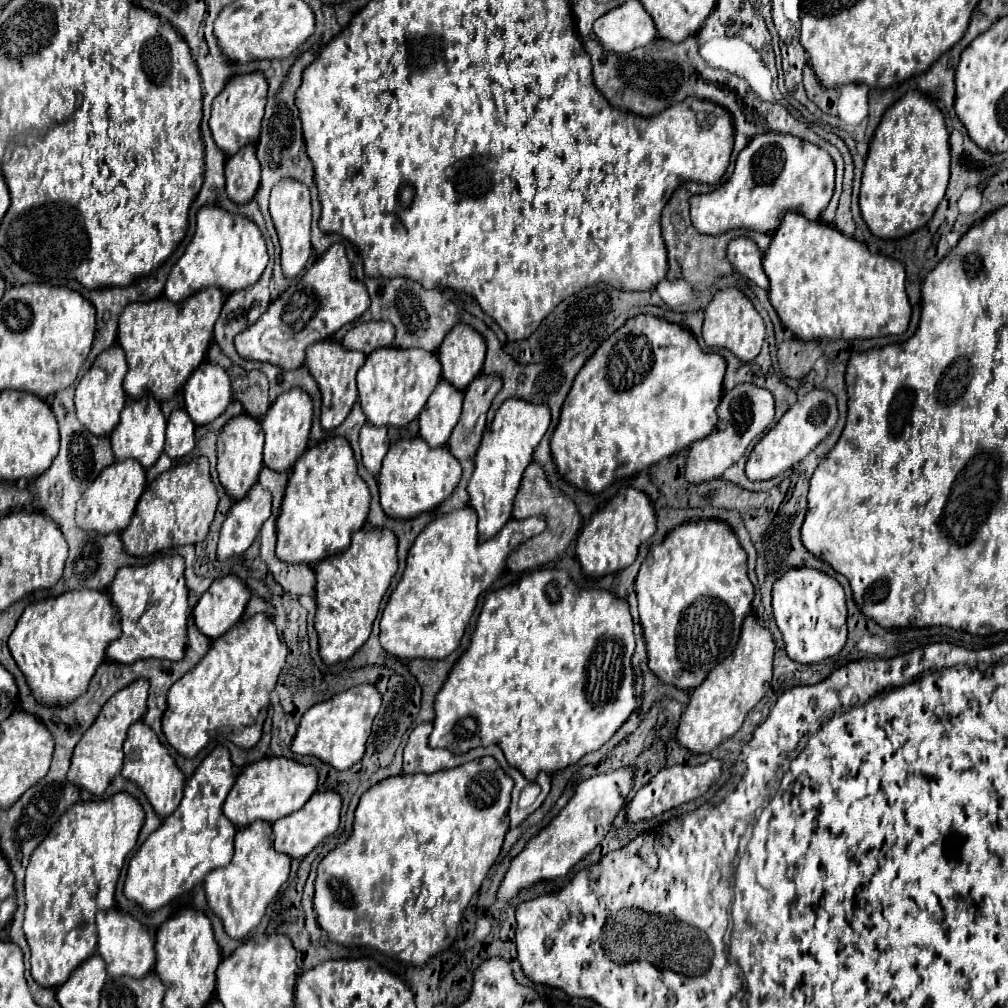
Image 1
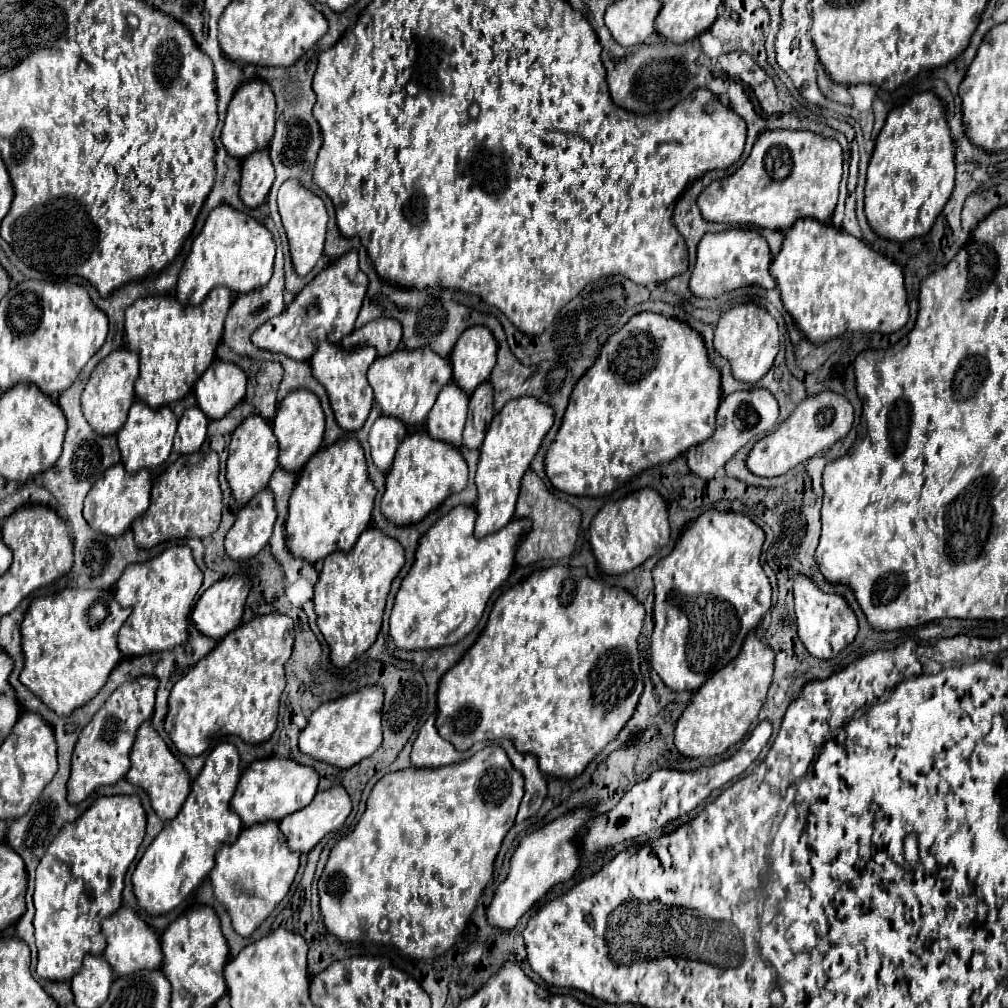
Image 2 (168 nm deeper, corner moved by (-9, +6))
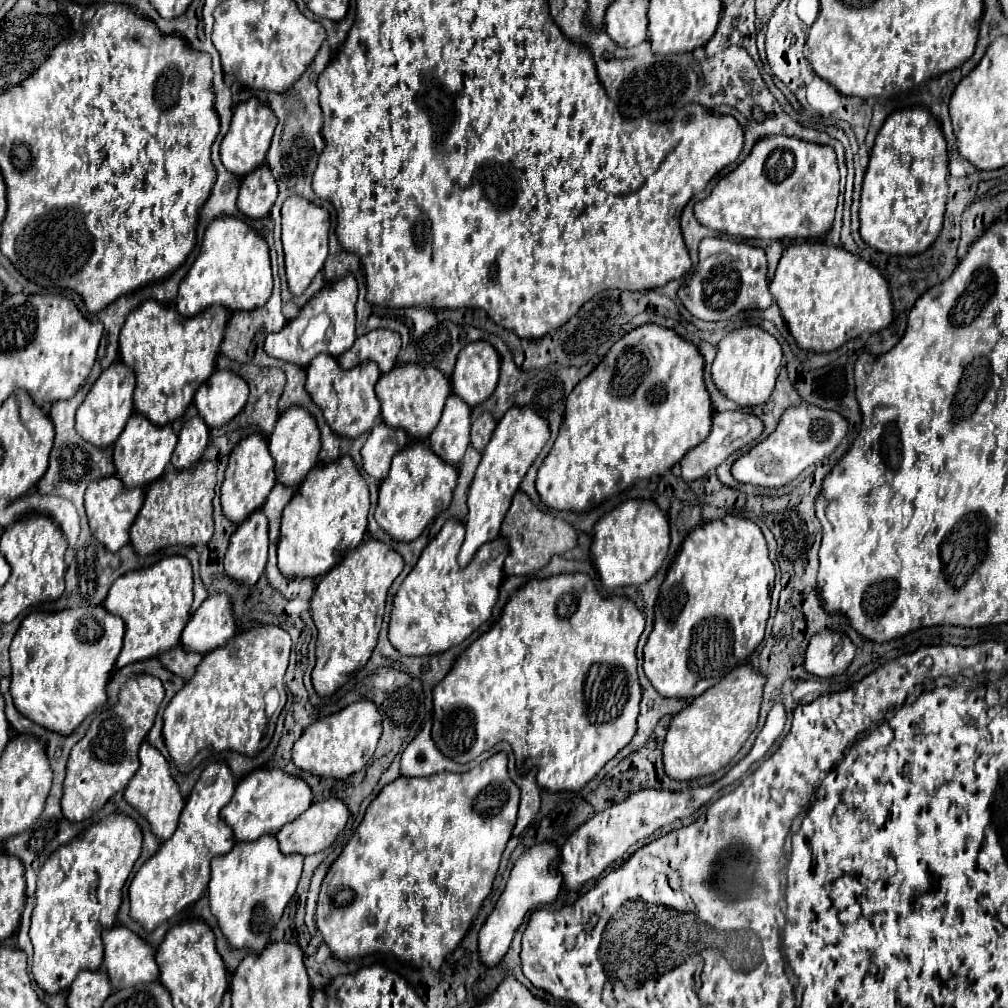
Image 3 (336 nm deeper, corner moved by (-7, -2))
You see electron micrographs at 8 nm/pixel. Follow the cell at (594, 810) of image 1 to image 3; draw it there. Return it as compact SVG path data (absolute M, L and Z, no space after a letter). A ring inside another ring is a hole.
M541 842L525 850L519 860L513 864L509 880L505 884L503 894L499 896L495 910L487 916L481 932L479 932L479 956L481 962L487 966L499 964L499 960L505 956L505 952L511 946L511 940L521 926L525 914L529 910L535 910L537 906L551 904L559 890L563 886L563 874L559 870L559 848L553 842Z

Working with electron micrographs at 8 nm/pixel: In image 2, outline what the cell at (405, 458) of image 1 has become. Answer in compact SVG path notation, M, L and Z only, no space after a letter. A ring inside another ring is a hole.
M409 434L409 438L405 438L397 448L397 458L387 474L381 512L397 526L415 524L437 508L449 494L461 492L467 484L467 472L465 458L453 446L431 440L427 434Z

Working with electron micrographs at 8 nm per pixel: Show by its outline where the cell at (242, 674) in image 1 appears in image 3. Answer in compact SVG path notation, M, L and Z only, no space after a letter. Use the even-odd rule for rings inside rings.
M259 626L229 640L227 646L205 654L195 676L173 696L163 714L165 746L185 774L193 770L207 754L235 750L255 756L273 738L277 716L285 704L283 674L289 664L291 638L279 626ZM277 688L281 694L279 708L269 716L265 712L265 694Z

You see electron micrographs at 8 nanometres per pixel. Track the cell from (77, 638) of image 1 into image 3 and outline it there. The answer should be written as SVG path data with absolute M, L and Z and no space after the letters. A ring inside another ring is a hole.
M87 606L87 608L69 608L57 612L31 612L19 626L13 644L11 644L11 696L15 708L31 718L33 722L45 726L47 730L59 734L71 734L85 716L93 714L101 704L105 704L107 682L111 678L111 670L121 652L125 634L125 622L109 614L103 606Z

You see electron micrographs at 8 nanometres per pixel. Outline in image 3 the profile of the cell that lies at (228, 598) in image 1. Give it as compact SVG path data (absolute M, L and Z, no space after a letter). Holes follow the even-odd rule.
M227 594L209 596L189 618L181 644L187 650L211 652L225 646L235 636L235 618L231 610L231 598Z

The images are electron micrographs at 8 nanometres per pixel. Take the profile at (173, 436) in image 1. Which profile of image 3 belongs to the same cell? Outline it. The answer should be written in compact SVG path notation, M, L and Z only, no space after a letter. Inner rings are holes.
M199 416L187 420L179 432L179 442L171 458L171 464L179 470L189 468L203 456L207 448L207 438L209 438L209 428Z

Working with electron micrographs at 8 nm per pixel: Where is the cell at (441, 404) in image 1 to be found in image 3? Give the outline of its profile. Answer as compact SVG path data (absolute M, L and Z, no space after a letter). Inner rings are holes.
M451 394L445 402L441 420L437 428L429 436L429 444L439 458L451 464L459 464L465 448L469 444L471 430L471 408L455 394Z

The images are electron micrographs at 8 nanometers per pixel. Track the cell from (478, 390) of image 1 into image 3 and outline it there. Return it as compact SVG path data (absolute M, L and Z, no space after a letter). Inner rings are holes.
M483 412L477 420L473 420L473 424L471 424L471 446L477 452L485 450L495 426L497 426L495 418L491 414L487 414L487 412Z

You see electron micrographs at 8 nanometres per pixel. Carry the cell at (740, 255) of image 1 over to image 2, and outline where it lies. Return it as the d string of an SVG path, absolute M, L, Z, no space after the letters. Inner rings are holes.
M725 230L705 234L697 248L697 262L689 280L689 290L697 298L719 298L723 292L731 292L743 286L761 286L765 290L775 288L775 278L769 274L771 252L767 240L755 230Z

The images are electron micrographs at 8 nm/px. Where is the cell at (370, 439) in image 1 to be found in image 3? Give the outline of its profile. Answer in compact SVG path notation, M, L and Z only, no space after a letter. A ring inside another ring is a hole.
M379 424L371 430L369 440L365 442L361 456L363 456L363 468L369 476L375 480L383 480L389 472L391 458L407 446L409 438L405 430L389 428L385 424Z

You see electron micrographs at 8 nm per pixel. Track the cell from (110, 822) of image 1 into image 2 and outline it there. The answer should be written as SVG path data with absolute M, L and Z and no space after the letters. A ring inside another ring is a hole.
M103 796L103 798L97 798L97 800L93 802L93 806L91 806L81 818L77 818L77 822L71 822L69 826L65 826L65 830L61 830L61 834L57 834L57 838L51 842L49 850L45 852L45 856L41 858L41 862L39 862L39 866L37 866L35 894L33 894L35 908L37 908L33 926L35 926L35 938L37 938L37 950L39 950L35 972L37 972L41 978L47 978L47 980L71 980L73 974L77 974L77 970L81 968L83 956L85 956L87 952L91 952L91 954L103 954L103 950L105 950L105 934L101 932L101 920L107 918L109 914L117 912L117 908L121 906L123 878L125 878L125 872L127 872L129 864L135 860L137 850L139 850L143 838L145 838L145 812L143 812L143 806L141 806L141 802L137 800L137 796Z

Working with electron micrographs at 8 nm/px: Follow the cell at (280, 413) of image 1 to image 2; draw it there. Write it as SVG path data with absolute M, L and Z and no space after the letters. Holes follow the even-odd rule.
M295 390L287 394L287 398L279 404L277 416L273 420L273 432L279 442L279 466L287 472L301 472L301 468L309 462L309 458L321 448L325 430L325 416L317 396L309 390Z

